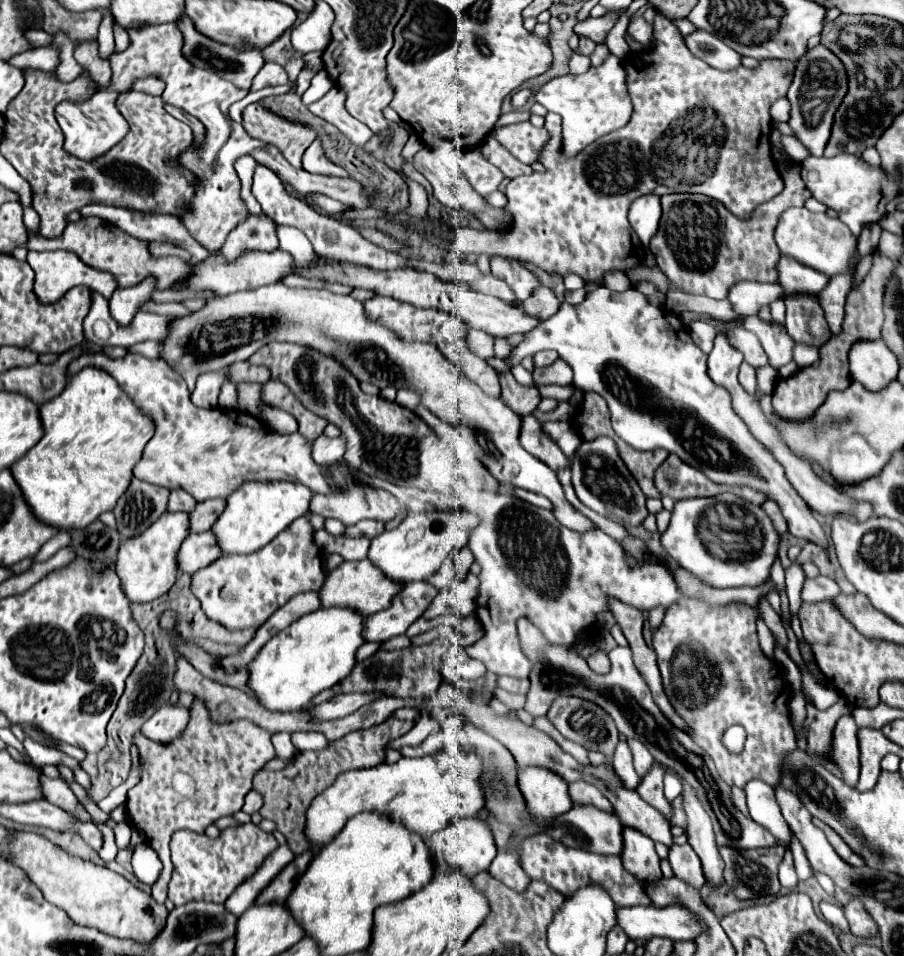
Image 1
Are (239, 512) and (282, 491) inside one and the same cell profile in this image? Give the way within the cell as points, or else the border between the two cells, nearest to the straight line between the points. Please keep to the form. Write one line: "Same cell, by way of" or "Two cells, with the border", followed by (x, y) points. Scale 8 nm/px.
Same cell, by way of (260, 509)

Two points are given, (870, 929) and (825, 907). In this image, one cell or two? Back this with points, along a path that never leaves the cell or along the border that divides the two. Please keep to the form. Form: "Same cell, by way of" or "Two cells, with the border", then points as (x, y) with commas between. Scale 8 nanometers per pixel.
Two cells, with the border (843, 907), (845, 911), (846, 920), (849, 924), (849, 933)

